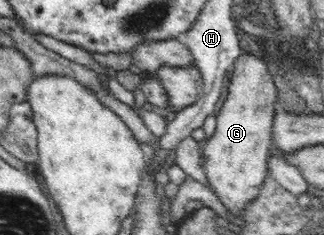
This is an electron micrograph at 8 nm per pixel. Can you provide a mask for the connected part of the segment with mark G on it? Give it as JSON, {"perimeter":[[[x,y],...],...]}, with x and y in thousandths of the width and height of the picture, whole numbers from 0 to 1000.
{"perimeter":[[[747,217],[716,285],[701,409],[667,494],[667,549],[636,591],[623,638],[623,715],[636,774],[651,766],[664,817],[725,911],[793,834],[830,732],[827,647],[843,630],[843,468],[861,374],[836,315],[824,251]]]}

